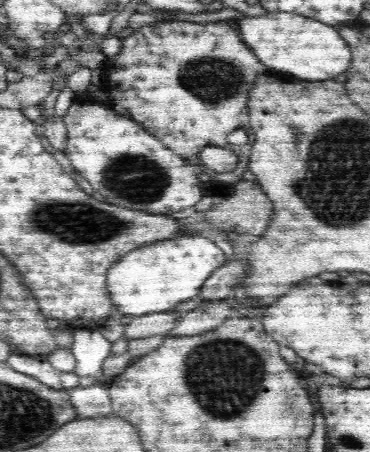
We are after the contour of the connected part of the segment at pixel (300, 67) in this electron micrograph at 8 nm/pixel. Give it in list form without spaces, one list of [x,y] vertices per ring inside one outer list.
[[[273,12],[254,17],[246,15],[246,18],[242,18],[242,20],[238,22],[238,30],[240,30],[239,35],[241,36],[241,39],[244,41],[245,46],[248,47],[249,50],[257,56],[257,59],[266,68],[270,68],[270,70],[274,71],[281,71],[284,74],[288,75],[294,75],[298,79],[306,81],[323,81],[328,79],[342,80],[342,78],[345,75],[346,69],[349,68],[350,61],[353,60],[353,56],[350,56],[350,52],[352,51],[350,51],[348,43],[346,43],[345,40],[340,40],[340,33],[335,29],[335,26],[330,26],[328,24],[321,23],[319,20],[312,20],[311,18],[306,18],[305,16],[297,15],[296,13]]]

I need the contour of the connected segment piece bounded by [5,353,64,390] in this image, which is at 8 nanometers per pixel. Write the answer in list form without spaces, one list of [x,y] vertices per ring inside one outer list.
[[[14,353],[5,360],[5,363],[14,370],[21,372],[23,375],[28,374],[43,382],[46,386],[56,390],[64,389],[62,386],[59,371],[57,371],[47,359],[37,359],[28,355]]]

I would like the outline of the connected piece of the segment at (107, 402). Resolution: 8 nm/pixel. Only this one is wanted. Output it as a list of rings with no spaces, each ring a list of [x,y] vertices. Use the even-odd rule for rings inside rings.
[[[105,384],[71,388],[69,399],[69,403],[77,412],[78,419],[112,414],[112,401]]]

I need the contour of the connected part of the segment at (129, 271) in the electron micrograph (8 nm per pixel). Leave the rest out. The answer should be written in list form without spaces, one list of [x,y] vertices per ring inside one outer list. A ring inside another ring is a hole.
[[[200,235],[149,242],[109,266],[108,296],[118,312],[130,317],[172,310],[180,302],[199,296],[206,279],[228,262],[214,241]]]

